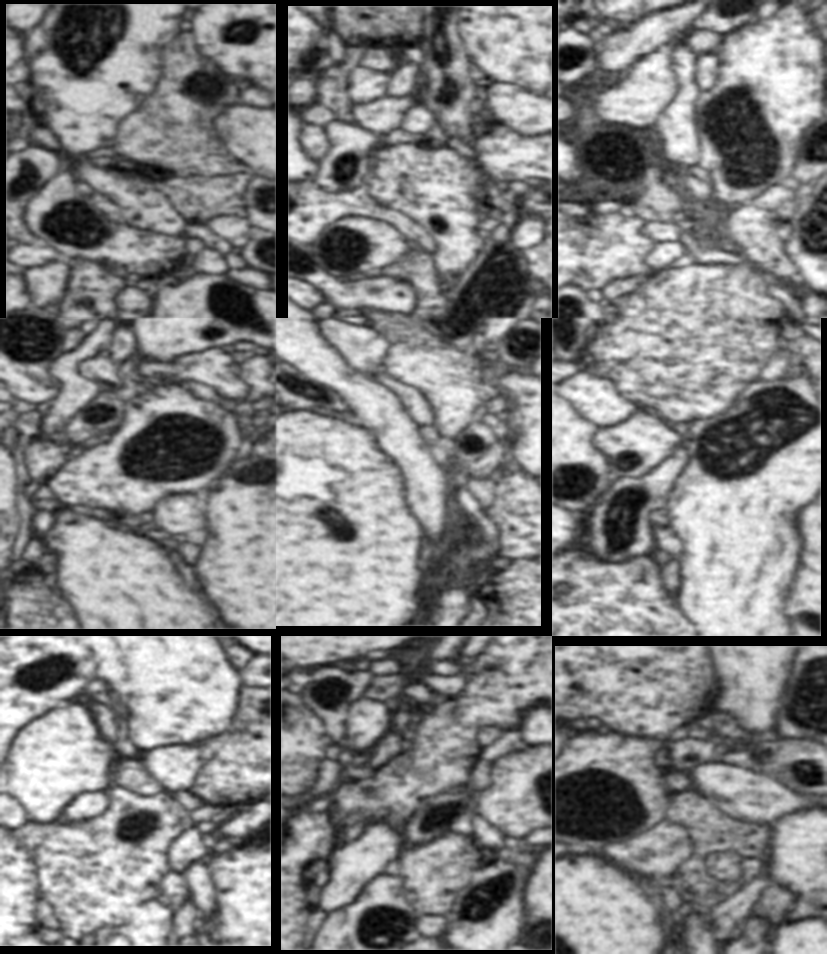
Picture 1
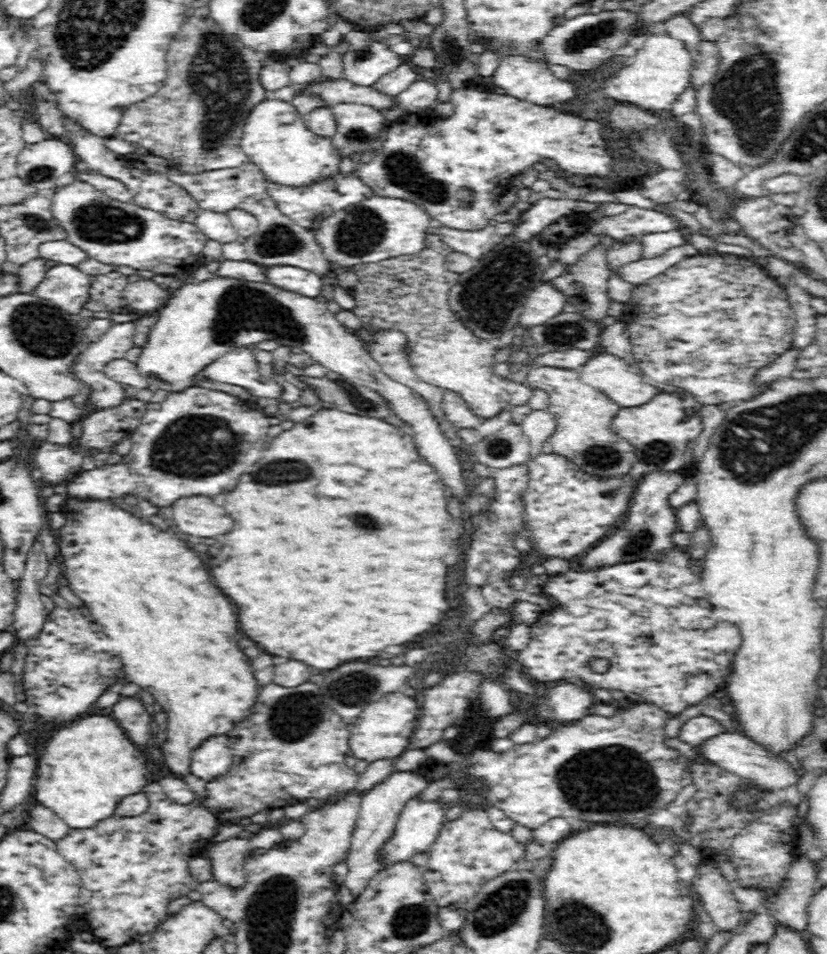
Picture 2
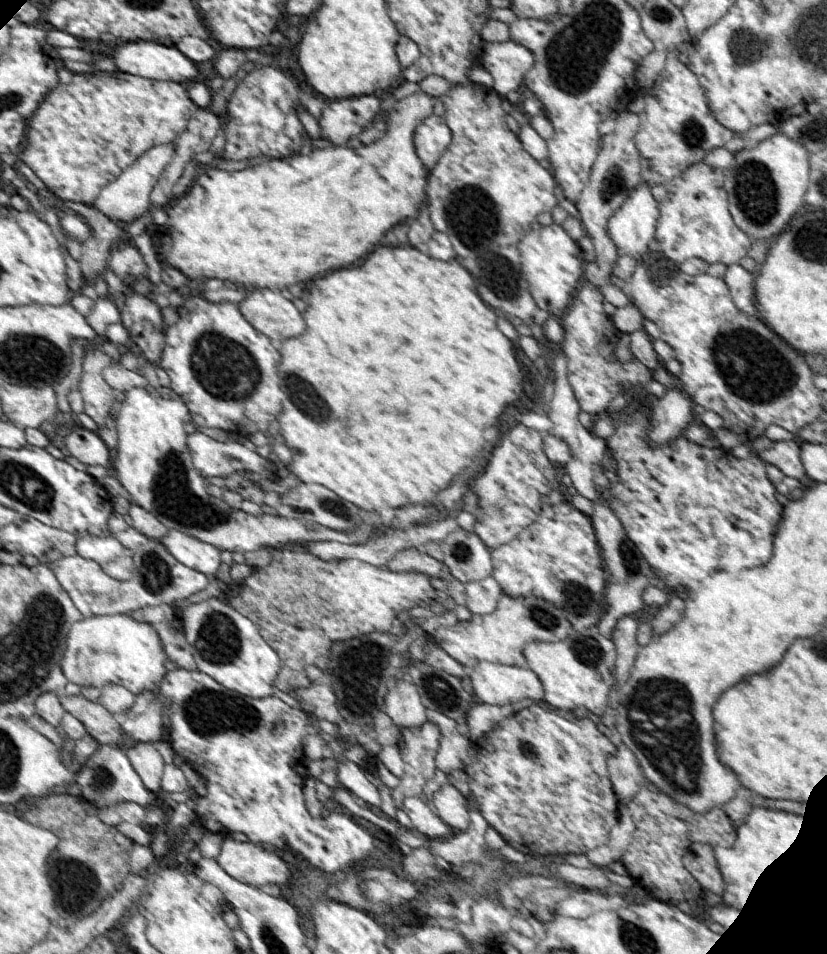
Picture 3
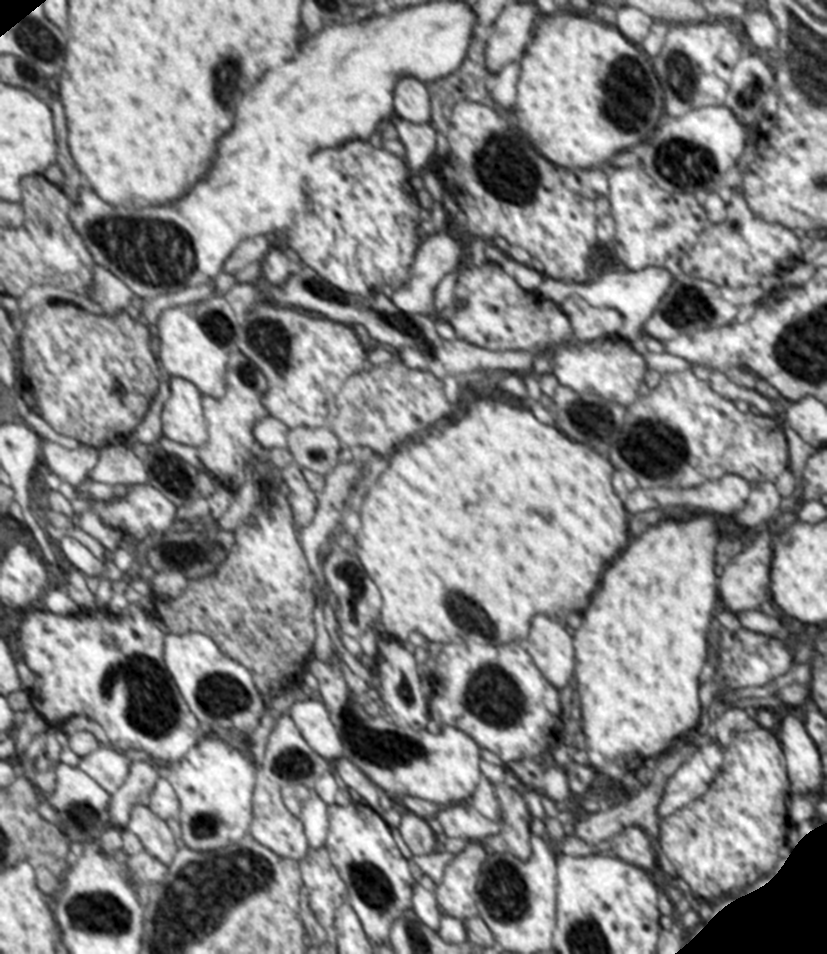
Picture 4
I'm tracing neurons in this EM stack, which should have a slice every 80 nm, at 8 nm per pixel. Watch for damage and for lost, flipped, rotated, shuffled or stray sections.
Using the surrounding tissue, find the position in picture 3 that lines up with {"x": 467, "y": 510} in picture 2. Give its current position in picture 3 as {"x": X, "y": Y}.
{"x": 475, "y": 485}

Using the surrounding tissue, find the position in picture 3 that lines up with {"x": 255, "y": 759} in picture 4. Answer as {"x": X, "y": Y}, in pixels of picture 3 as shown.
{"x": 158, "y": 611}

